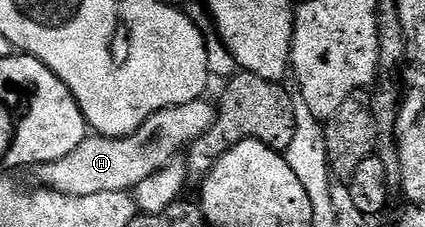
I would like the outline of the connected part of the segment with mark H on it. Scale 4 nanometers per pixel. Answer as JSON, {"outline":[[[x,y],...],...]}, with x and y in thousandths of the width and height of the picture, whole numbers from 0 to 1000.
{"outline":[[[489,436],[369,476],[339,537],[313,564],[304,604],[200,604],[165,683],[120,709],[82,749],[85,780],[106,833],[155,850],[167,868],[240,859],[242,850],[301,850],[318,841],[334,789],[353,789],[400,714],[416,705],[445,639],[466,617],[499,555],[508,520],[508,463]]]}

